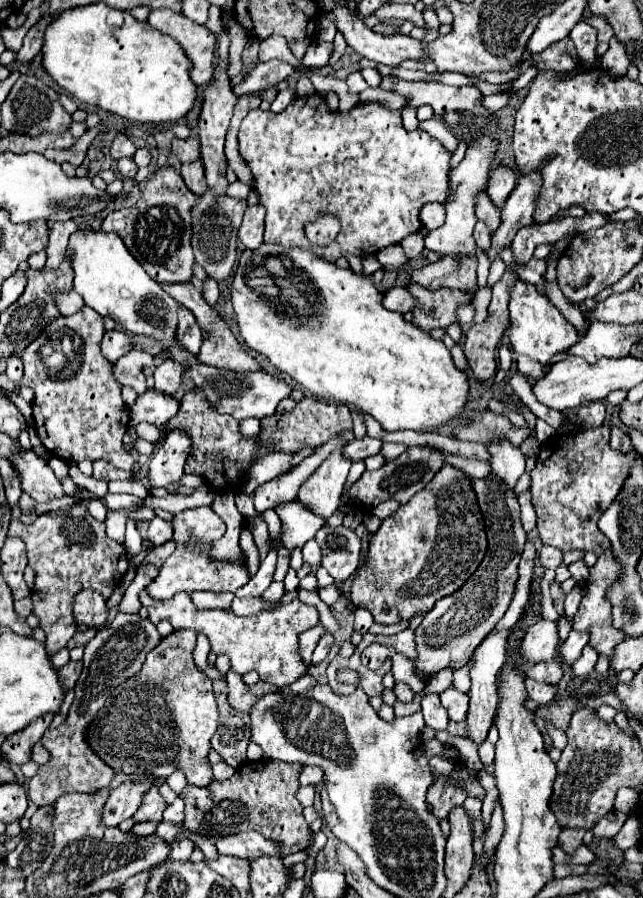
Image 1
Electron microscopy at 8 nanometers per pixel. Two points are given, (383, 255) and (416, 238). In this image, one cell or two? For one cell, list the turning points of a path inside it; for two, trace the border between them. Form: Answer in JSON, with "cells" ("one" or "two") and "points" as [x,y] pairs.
{"cells":"two","points":[[401,244],[401,247],[404,249],[404,252],[407,254],[407,257],[410,260]]}

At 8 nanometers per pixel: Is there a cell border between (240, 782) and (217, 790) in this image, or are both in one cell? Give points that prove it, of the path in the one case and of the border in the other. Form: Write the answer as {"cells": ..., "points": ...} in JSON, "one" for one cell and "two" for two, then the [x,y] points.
{"cells":"one","points":[[228,789]]}

